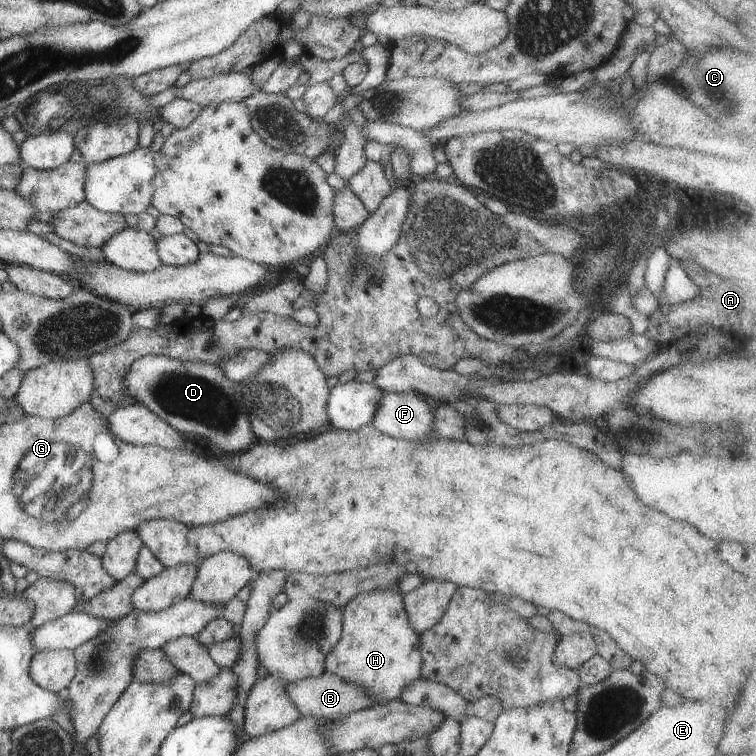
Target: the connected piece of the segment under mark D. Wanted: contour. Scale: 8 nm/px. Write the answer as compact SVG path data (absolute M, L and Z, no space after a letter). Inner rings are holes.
M144 355L130 365L123 386L139 404L146 405L178 432L202 434L224 452L244 450L254 438L242 400L245 385L232 382L218 365Z

